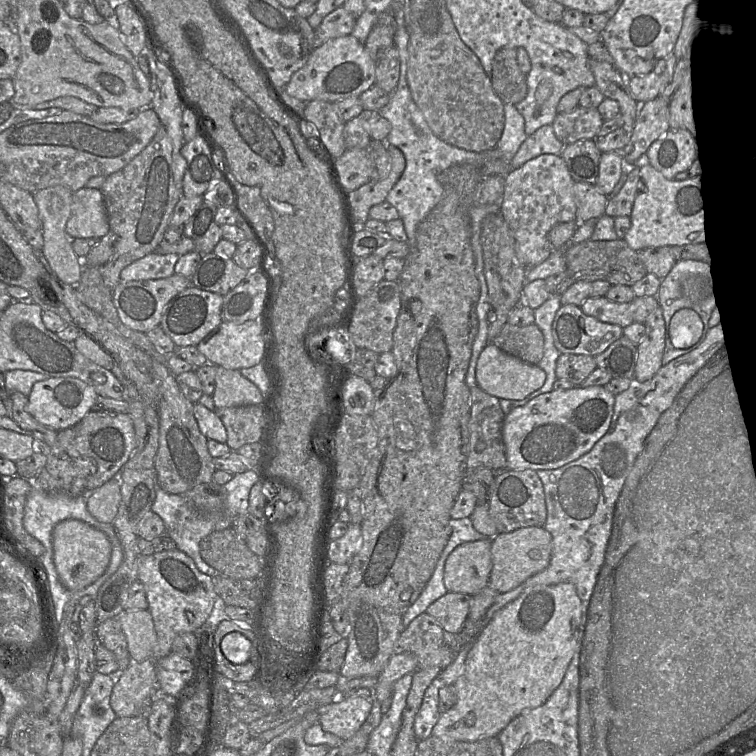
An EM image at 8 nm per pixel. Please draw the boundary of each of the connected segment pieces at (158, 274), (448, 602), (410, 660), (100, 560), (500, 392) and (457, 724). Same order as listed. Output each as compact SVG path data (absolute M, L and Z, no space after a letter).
M152 252L134 261L120 273L121 281L140 281L162 279L172 276L179 260L178 254L159 254Z
M448 592L426 610L440 623L444 631L459 633L469 616L471 597L465 593Z
M395 652L377 678L375 698L382 703L392 697L393 686L397 680L418 669L418 661L410 652Z
M64 520L52 530L53 561L58 578L70 591L84 589L101 576L110 561L111 543L101 531L80 520Z
M488 343L480 353L476 365L476 381L486 393L497 398L521 400L541 388L546 380L546 373L538 365L526 363L511 356L492 343Z
M562 582L555 585L536 585L527 588L515 600L508 603L495 613L490 622L480 632L472 644L472 648L467 654L464 672L454 683L458 700L456 704L445 713L442 713L440 719L432 730L432 735L440 738L451 738L456 741L472 742L488 737L498 736L499 733L509 724L509 722L519 714L542 705L554 690L561 683L567 667L579 648L583 635L583 612L581 601L578 597L576 588L571 582Z

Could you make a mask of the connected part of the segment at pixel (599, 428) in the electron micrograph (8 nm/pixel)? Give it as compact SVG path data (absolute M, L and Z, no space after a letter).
M575 386L541 394L504 418L506 469L543 470L562 467L586 454L608 431L615 395L604 386Z

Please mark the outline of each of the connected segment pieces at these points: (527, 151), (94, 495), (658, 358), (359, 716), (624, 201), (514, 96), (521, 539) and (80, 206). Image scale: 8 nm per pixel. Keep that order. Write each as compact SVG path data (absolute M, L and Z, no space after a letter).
M552 125L542 126L524 140L510 161L510 169L519 168L528 160L539 155L560 155L563 147L564 145L556 138Z
M113 477L86 495L89 513L99 522L113 523L121 501L121 479Z
M660 306L648 316L644 325L644 337L637 346L637 359L633 378L635 383L647 382L662 367L666 326Z
M372 696L337 698L329 706L318 710L319 723L324 731L347 740L361 728L371 709Z
M631 166L619 178L614 191L607 195L604 215L612 218L628 216L638 189L638 167Z
M503 47L496 52L490 80L504 104L516 105L526 97L527 75L518 64L516 47Z
M524 527L492 538L492 569L488 586L499 593L508 592L531 576L543 571L550 563L552 536L543 527Z
M84 186L74 192L71 215L65 230L70 238L96 239L102 238L110 231L100 189Z

